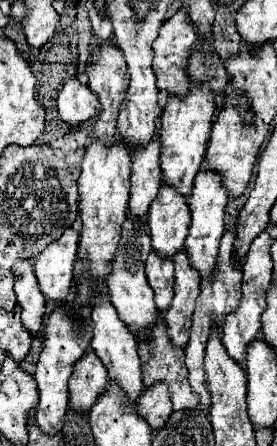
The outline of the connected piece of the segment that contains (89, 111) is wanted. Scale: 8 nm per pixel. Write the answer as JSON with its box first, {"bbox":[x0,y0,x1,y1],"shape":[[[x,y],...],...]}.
{"bbox":[58,78,100,128],"shape":[[[68,78],[58,94],[58,112],[64,122],[72,128],[78,126],[82,120],[90,120],[98,116],[100,102],[90,86],[82,84],[78,78]]]}

